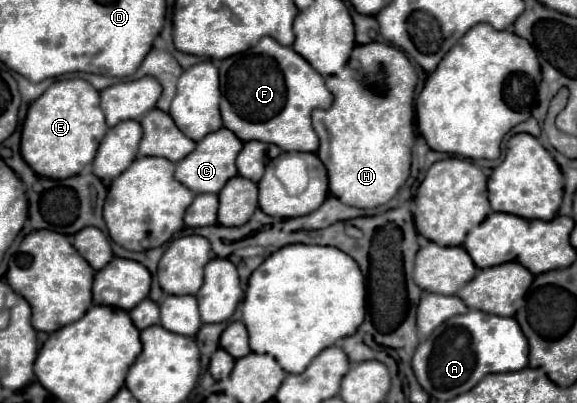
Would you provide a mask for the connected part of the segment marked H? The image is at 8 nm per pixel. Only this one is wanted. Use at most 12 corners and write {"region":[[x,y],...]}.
{"region":[[357,45],[313,111],[329,193],[387,203],[407,181],[417,73]]}

